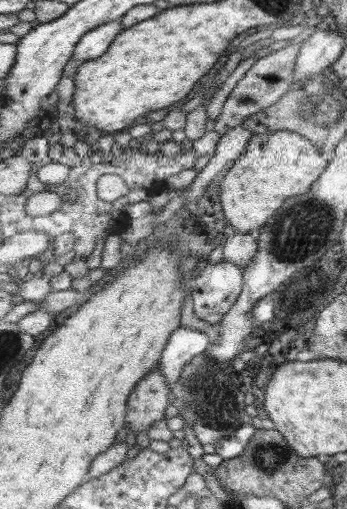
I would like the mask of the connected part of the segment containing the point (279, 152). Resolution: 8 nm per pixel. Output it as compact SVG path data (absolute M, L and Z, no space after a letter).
M296 131L254 133L247 152L223 176L222 201L226 215L239 232L258 233L285 206L287 198L311 192L329 166L330 160L320 147Z

